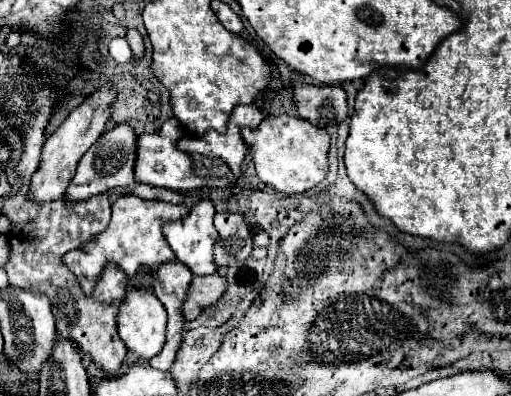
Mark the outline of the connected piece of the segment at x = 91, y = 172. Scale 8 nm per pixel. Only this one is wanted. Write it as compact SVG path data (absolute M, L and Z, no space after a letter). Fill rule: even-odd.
M117 123L113 127L109 127L99 139L97 143L81 157L79 165L77 165L77 173L67 189L67 197L73 201L85 201L93 195L105 193L107 189L114 187L129 187L131 193L143 197L143 199L157 199L157 201L165 201L165 203L183 203L183 195L175 193L175 191L167 191L163 187L153 187L153 185L143 185L137 183L134 176L135 159L137 159L137 133L131 125L127 123Z

